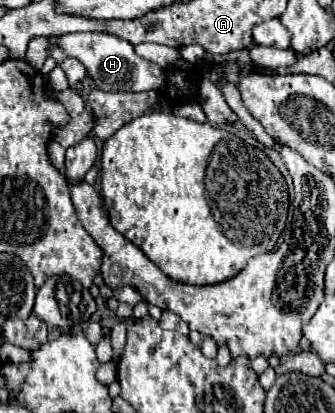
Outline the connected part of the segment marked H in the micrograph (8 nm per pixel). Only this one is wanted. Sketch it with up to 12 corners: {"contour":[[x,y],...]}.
{"contour":[[111,33],[33,37],[27,63],[41,71],[61,47],[103,91],[149,91],[163,69]]}

